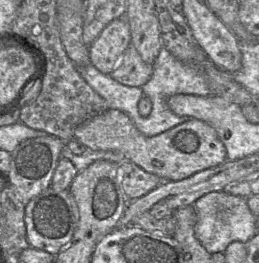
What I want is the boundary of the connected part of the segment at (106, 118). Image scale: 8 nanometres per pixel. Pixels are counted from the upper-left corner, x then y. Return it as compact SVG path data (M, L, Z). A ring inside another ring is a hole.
M108 109L79 125L74 131L74 139L93 151L120 153L126 161L157 175L163 181L183 180L227 160L226 149L216 130L210 124L195 118L189 118L163 133L149 137L142 134L124 112Z

